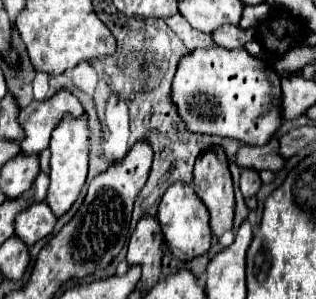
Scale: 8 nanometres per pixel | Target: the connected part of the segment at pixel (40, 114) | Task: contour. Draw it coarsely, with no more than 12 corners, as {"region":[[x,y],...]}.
{"region":[[60,91],[18,115],[20,151],[38,155],[64,115],[80,117],[80,101]]}

